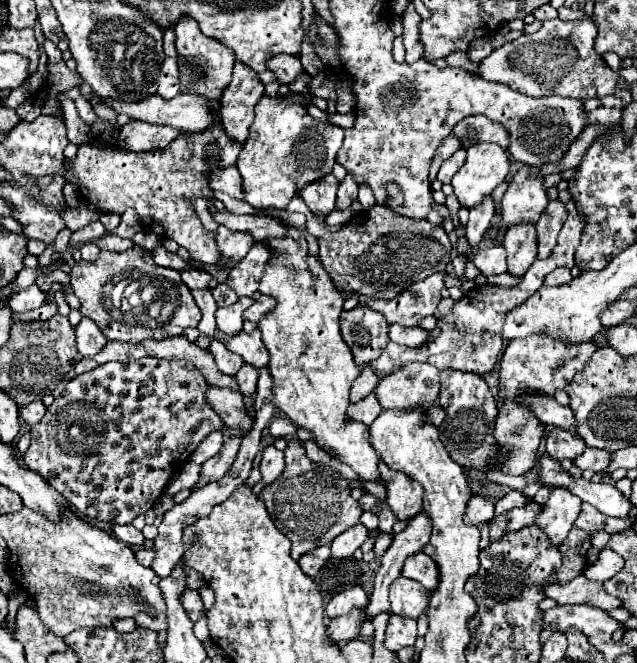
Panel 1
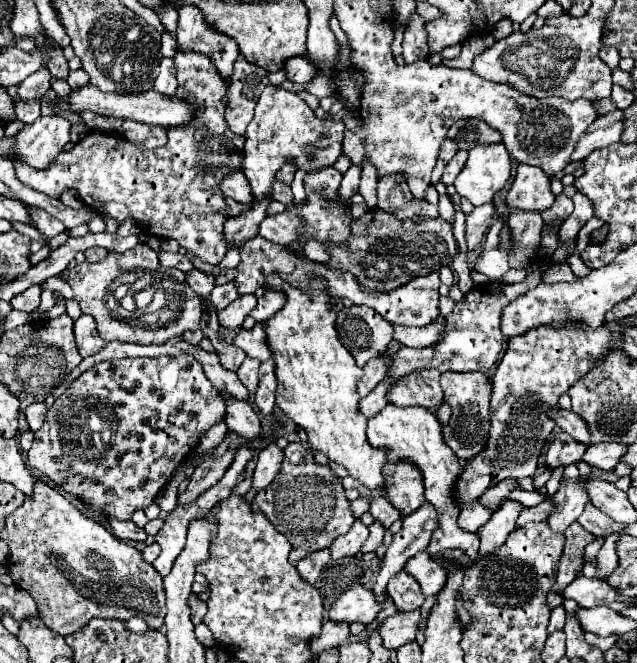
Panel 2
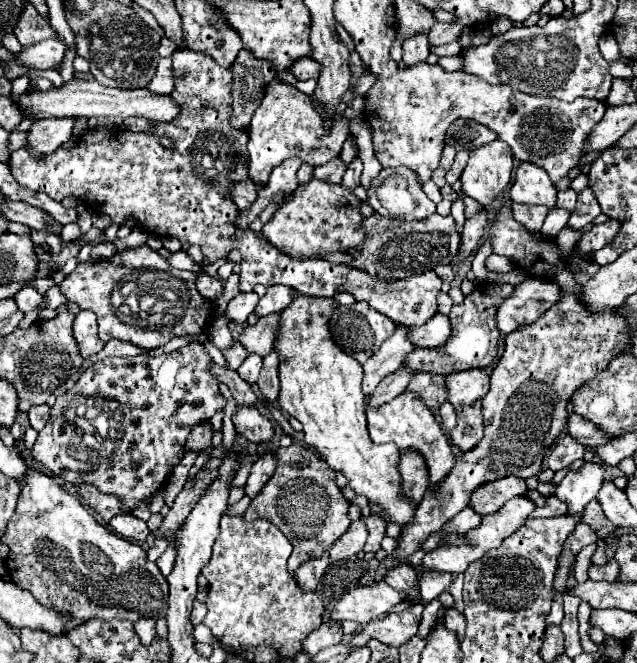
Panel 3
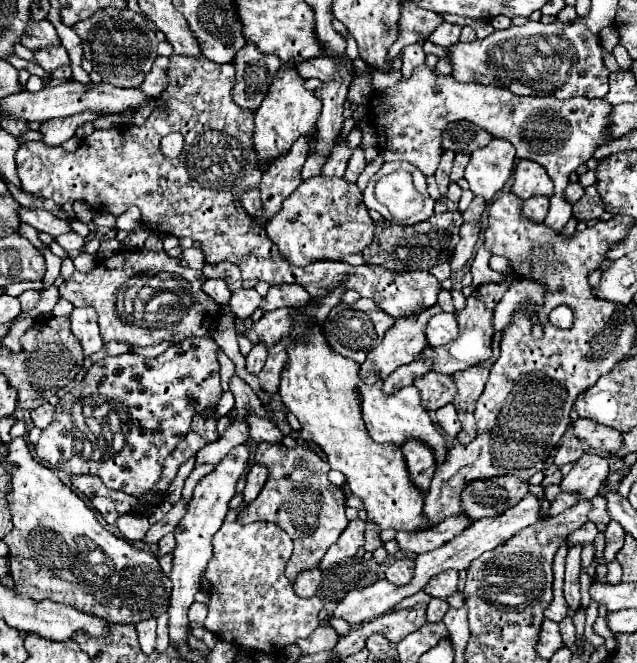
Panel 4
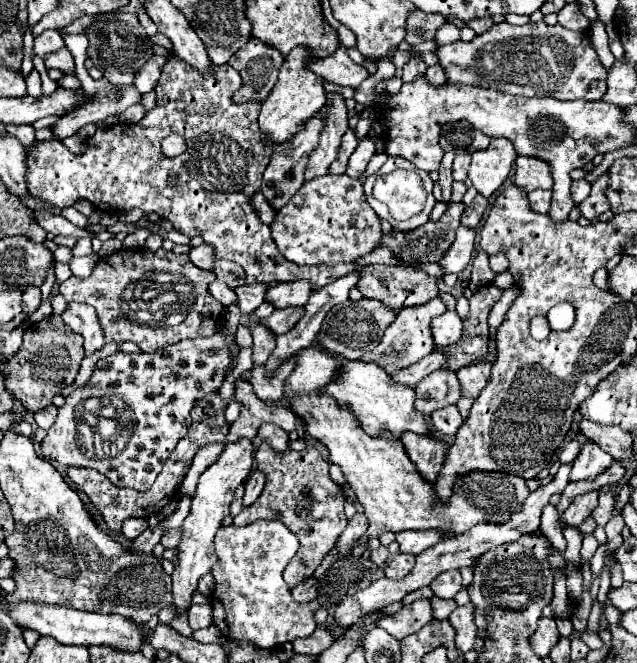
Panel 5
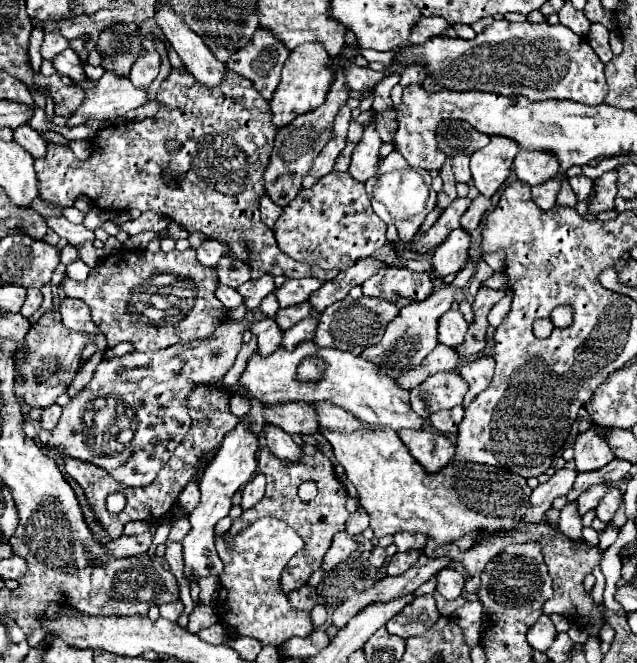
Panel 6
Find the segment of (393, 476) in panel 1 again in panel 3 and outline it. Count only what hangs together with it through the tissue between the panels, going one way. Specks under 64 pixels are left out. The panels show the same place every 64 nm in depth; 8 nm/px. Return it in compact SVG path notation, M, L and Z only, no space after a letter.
M406 450L400 456L400 474L404 492L412 496L412 500L420 502L428 490L428 466L424 462L424 456L418 450Z

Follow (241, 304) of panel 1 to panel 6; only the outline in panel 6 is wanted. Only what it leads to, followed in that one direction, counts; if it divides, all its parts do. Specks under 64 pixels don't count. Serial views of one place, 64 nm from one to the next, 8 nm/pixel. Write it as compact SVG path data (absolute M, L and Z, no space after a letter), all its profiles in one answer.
M264 274L258 280L248 280L242 286L238 286L240 294L244 296L244 304L248 310L256 310L260 306L260 302L274 290L274 276L272 274Z

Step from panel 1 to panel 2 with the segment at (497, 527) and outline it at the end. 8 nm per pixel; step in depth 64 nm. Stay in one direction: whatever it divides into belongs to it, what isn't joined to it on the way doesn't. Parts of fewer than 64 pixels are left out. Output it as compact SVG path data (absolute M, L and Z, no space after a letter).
M506 500L504 506L500 506L490 520L480 528L480 552L478 558L488 556L490 552L494 552L496 548L500 548L504 544L504 540L508 538L508 532L516 530L516 520L520 516L520 510L524 506L516 500Z

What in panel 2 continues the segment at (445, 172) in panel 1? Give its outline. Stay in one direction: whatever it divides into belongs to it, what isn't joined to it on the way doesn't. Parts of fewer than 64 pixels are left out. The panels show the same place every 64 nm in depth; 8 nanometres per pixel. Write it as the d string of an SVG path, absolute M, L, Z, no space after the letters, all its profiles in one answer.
M458 150L458 152L456 152L456 156L448 162L448 166L446 166L446 170L444 170L444 176L442 176L442 182L444 182L444 184L452 184L452 182L456 180L456 176L460 174L460 170L462 170L464 164L466 164L466 158L468 158L468 152L466 152L466 150Z

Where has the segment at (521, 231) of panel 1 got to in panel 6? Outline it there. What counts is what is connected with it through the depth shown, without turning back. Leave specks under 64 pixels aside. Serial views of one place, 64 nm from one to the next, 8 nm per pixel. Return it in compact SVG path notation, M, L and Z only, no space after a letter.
M556 174L556 176L552 176L550 180L546 180L544 184L534 186L534 188L532 188L532 200L534 200L540 208L544 208L544 210L552 208L554 202L556 202L556 194L560 192L560 184L562 184L562 176Z

